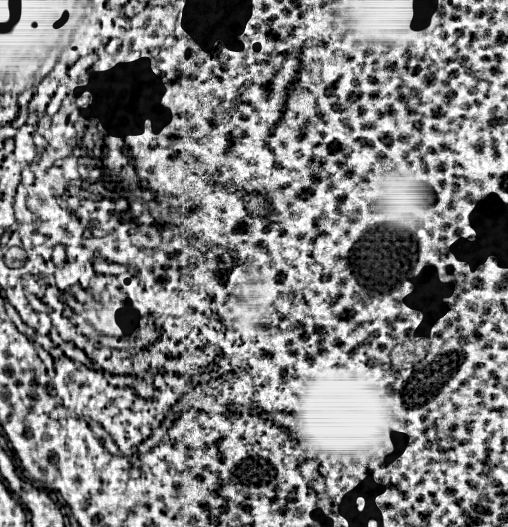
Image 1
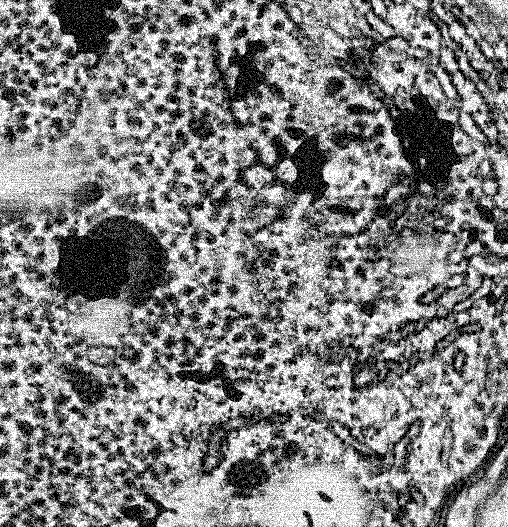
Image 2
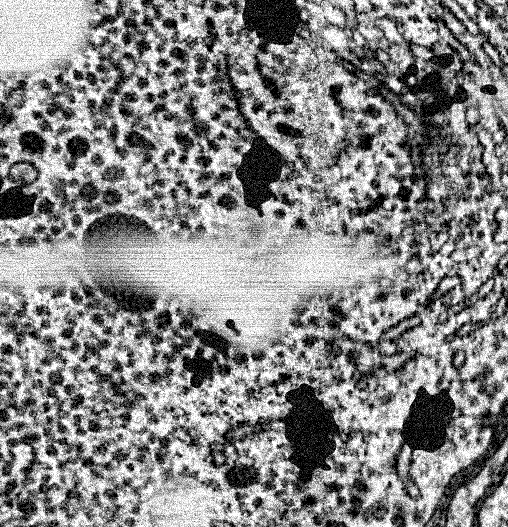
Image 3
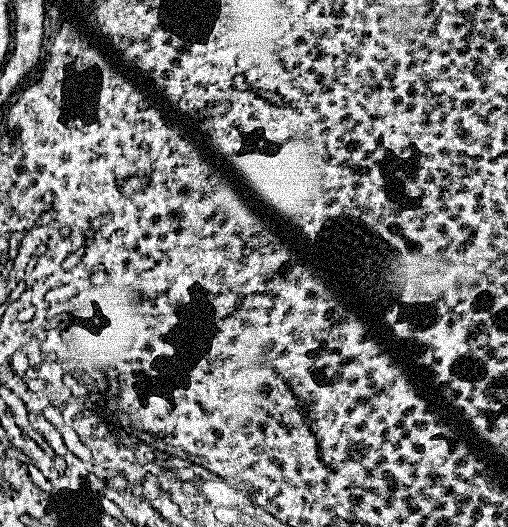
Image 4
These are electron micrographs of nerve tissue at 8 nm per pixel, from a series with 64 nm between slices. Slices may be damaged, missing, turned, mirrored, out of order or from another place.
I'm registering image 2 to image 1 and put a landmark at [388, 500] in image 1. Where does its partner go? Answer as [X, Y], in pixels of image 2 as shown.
[119, 500]

